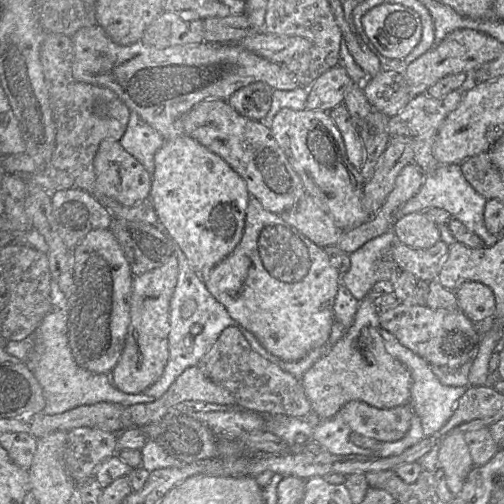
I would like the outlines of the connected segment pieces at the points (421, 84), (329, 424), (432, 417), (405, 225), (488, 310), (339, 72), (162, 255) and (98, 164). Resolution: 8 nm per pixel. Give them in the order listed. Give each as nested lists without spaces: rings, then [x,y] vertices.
[[[468,28],[454,30],[440,43],[403,68],[402,73],[411,96],[426,93],[429,87],[447,75],[472,73],[477,68],[498,57],[502,45],[495,38],[476,30]]]
[[[338,412],[333,418],[322,420],[313,428],[311,439],[320,444],[324,450],[335,455],[376,456],[372,450],[353,444],[350,440],[351,432]]]
[[[380,327],[379,333],[384,341],[386,351],[407,367],[412,376],[409,404],[421,421],[425,437],[436,434],[454,413],[455,405],[469,387],[453,387],[442,384],[433,373],[432,365],[425,359],[403,346],[398,339]]]
[[[424,212],[398,216],[392,231],[399,243],[415,249],[429,249],[440,241],[438,226]]]
[[[465,282],[455,291],[459,309],[475,324],[485,323],[495,315],[493,291],[479,282]]]
[[[338,64],[332,67],[309,86],[305,109],[329,112],[343,104],[347,88],[352,82],[342,66]]]
[[[113,219],[110,230],[121,246],[133,276],[160,268],[174,255],[173,240],[160,226]]]
[[[105,139],[100,143],[94,159],[94,170],[96,192],[114,199],[126,207],[149,200],[151,175],[136,158],[121,146],[119,141]]]

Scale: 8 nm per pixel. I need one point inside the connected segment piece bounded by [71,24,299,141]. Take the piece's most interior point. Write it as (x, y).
(160, 84)

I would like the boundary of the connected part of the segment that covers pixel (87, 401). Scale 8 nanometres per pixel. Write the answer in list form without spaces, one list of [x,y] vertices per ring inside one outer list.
[[[51,280],[50,283],[50,300],[51,311],[44,316],[40,325],[36,330],[27,338],[31,339],[30,354],[25,361],[27,368],[32,372],[34,377],[41,385],[45,406],[42,413],[47,415],[56,415],[71,410],[75,407],[82,405],[93,405],[101,402],[111,402],[121,404],[124,407],[129,407],[137,404],[153,403],[155,400],[153,397],[147,396],[144,393],[140,394],[126,394],[118,390],[113,382],[111,374],[97,374],[90,372],[75,362],[69,344],[68,344],[68,302],[65,294],[61,291],[58,284]]]

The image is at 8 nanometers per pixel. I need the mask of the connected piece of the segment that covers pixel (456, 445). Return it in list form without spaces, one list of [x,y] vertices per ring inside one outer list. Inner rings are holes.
[[[463,432],[451,433],[439,443],[439,466],[444,470],[448,489],[459,495],[470,470],[474,467]]]

